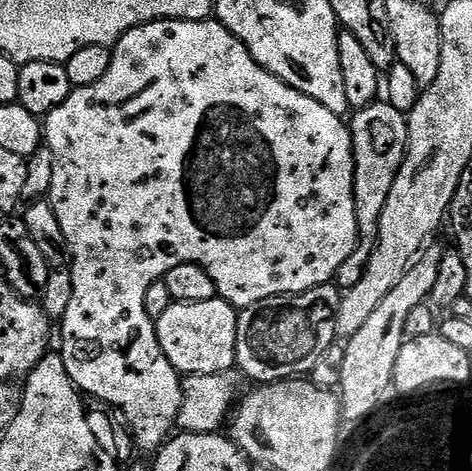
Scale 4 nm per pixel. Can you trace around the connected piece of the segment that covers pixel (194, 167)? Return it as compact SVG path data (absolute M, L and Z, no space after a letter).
M214 18L206 20L154 20L127 31L113 46L109 70L106 72L105 78L101 78L101 82L93 82L93 86L72 90L69 98L65 98L65 102L61 102L61 106L57 106L57 110L53 110L47 115L45 118L45 147L53 154L53 186L51 187L49 203L53 214L57 214L57 222L61 222L61 230L65 230L65 238L69 242L69 250L71 251L69 271L73 278L73 299L70 300L69 310L65 310L61 321L61 327L63 327L61 355L65 362L65 370L69 370L69 378L73 378L75 387L79 389L80 393L86 394L88 397L90 397L89 395L96 396L97 399L104 400L105 403L112 404L113 407L120 408L123 411L123 416L127 419L124 420L126 427L131 429L136 449L142 450L144 448L148 454L158 452L167 443L172 433L176 431L181 402L183 401L181 373L169 362L169 358L165 358L165 354L157 342L155 321L149 318L149 314L145 314L145 290L149 290L149 286L153 286L153 282L162 280L164 276L169 274L169 270L173 270L173 266L196 264L205 270L205 274L209 274L209 278L213 278L213 286L218 299L228 300L234 308L242 310L261 302L265 298L292 296L322 284L332 283L338 277L341 266L345 266L345 258L349 258L349 254L353 254L353 250L359 245L359 227L357 226L357 210L355 209L355 155L351 145L351 130L348 121L344 117L333 114L333 110L325 110L325 106L321 106L321 102L313 102L313 98L301 94L301 90L293 90L293 86L289 86L283 80L278 80L273 74L269 74L252 58L244 44L229 30L225 30L225 26Z

